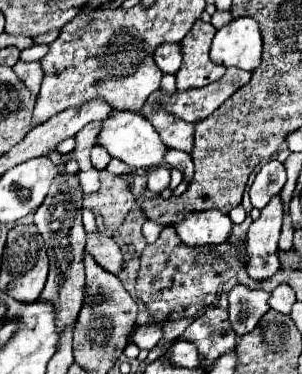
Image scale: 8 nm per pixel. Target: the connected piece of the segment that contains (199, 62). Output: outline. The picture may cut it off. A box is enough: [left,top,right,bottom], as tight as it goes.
[176,21,224,91]

